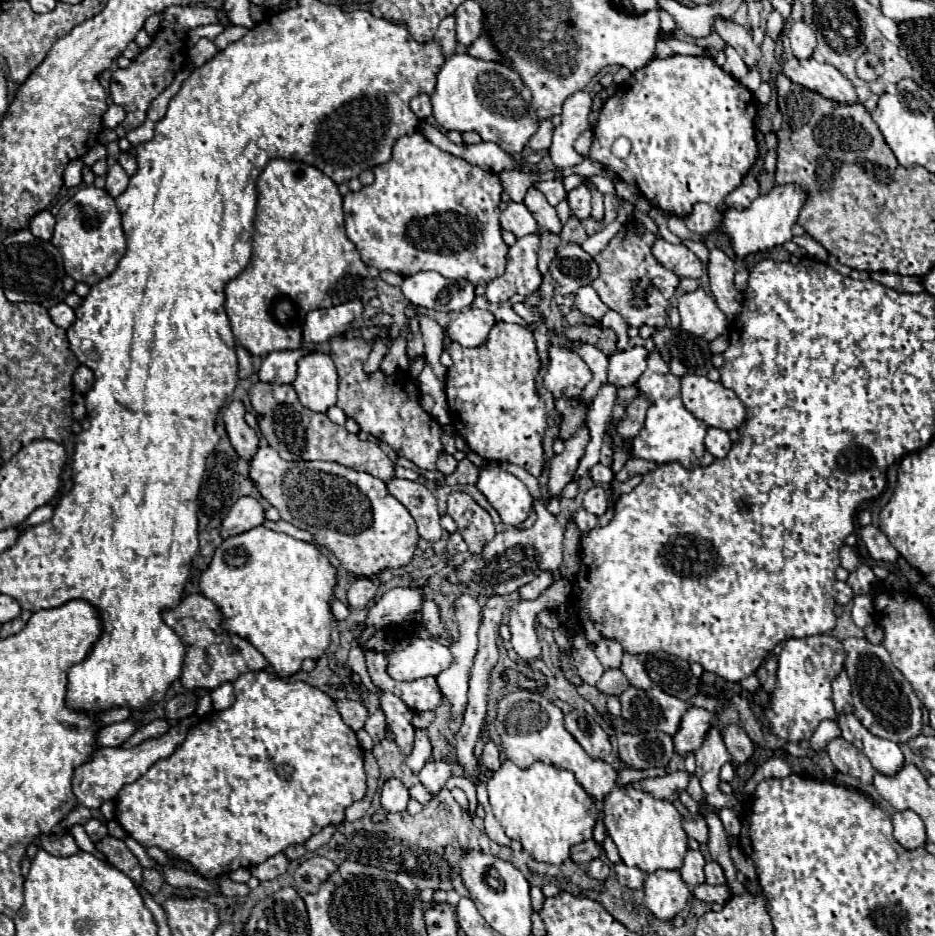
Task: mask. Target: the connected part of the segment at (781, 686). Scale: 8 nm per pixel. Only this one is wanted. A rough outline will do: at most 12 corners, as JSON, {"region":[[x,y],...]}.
{"region":[[789,638],[765,708],[769,730],[809,740],[835,720],[839,638]]}

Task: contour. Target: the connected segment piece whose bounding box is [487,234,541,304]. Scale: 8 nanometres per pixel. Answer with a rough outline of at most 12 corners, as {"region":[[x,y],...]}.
{"region":[[539,234],[519,238],[507,254],[507,270],[487,286],[489,302],[533,294]]}

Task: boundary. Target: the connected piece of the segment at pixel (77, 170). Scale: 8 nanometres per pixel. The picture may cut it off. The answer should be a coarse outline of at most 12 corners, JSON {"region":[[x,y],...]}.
{"region":[[79,158],[67,164],[63,180],[67,188],[83,182],[83,162]]}

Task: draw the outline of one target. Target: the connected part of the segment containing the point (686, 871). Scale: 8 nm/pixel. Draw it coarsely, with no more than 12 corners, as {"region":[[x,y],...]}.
{"region":[[689,850],[679,870],[689,888],[705,882],[703,854]]}

